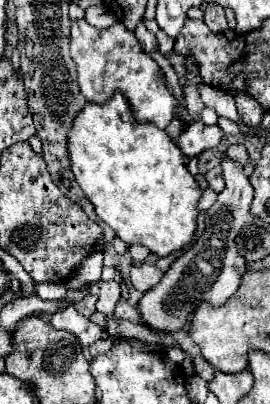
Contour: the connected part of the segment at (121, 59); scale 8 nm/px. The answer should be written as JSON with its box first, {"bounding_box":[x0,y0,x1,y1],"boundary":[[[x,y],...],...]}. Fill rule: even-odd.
{"bounding_box":[70,20,176,128],"boundary":[[[74,20],[70,34],[70,56],[76,64],[80,92],[84,94],[86,102],[100,104],[110,100],[112,94],[120,92],[132,104],[132,114],[136,120],[156,124],[158,128],[166,128],[166,124],[174,118],[176,100],[164,84],[164,74],[160,66],[152,60],[150,54],[144,52],[142,44],[128,28],[114,24],[112,28],[98,30],[90,26],[86,20]]]}

